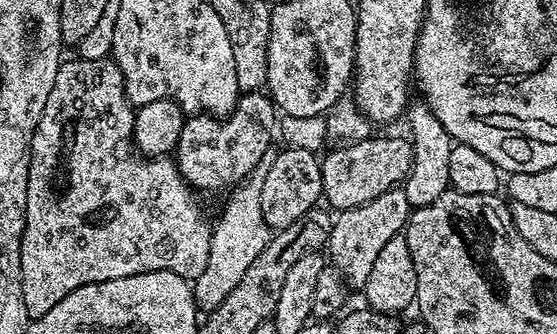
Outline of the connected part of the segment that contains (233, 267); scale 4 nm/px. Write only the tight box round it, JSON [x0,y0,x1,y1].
[192,148,276,311]

